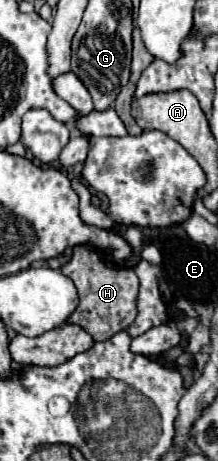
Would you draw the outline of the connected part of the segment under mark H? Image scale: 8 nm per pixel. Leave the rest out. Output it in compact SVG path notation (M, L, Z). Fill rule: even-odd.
M80 244L74 246L74 254L70 262L62 266L62 272L74 282L80 296L80 304L68 318L68 322L82 326L94 338L94 342L104 342L134 322L138 276L132 268L108 268L98 248L90 244Z

